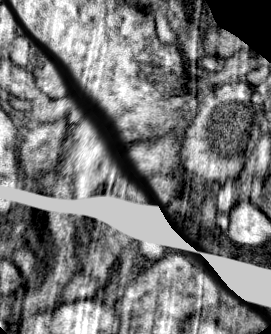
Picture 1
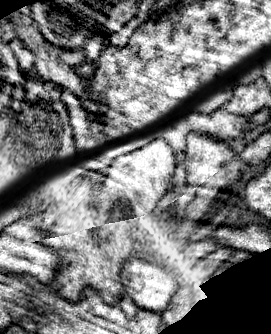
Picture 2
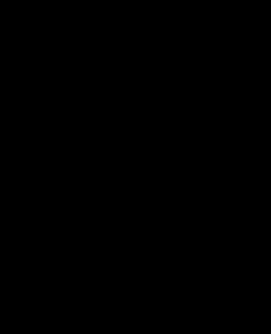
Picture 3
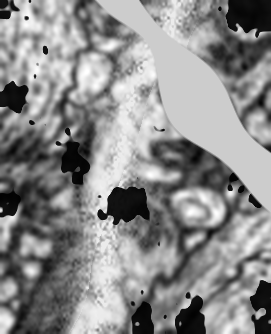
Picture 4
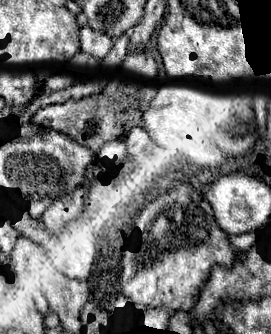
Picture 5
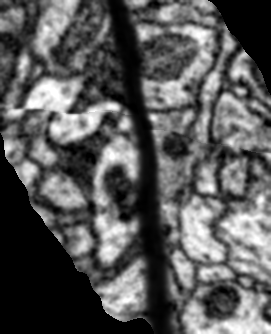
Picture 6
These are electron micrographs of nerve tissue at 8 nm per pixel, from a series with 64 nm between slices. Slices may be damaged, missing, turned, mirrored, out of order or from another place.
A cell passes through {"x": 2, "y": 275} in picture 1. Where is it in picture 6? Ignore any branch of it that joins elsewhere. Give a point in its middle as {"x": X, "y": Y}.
{"x": 79, "y": 238}

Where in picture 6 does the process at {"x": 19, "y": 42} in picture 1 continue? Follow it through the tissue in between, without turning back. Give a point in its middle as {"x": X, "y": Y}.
{"x": 206, "y": 274}

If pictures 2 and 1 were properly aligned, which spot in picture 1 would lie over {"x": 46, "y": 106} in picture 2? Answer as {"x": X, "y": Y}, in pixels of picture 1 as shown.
{"x": 226, "y": 102}

